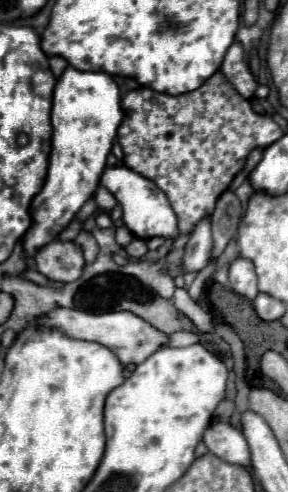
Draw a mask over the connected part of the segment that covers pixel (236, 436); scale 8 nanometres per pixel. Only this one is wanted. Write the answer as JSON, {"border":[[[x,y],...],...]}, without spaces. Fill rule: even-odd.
{"border":[[[212,422],[210,428],[204,432],[204,444],[224,462],[242,466],[246,470],[252,468],[250,448],[244,438],[244,432],[234,428],[230,422]]]}

